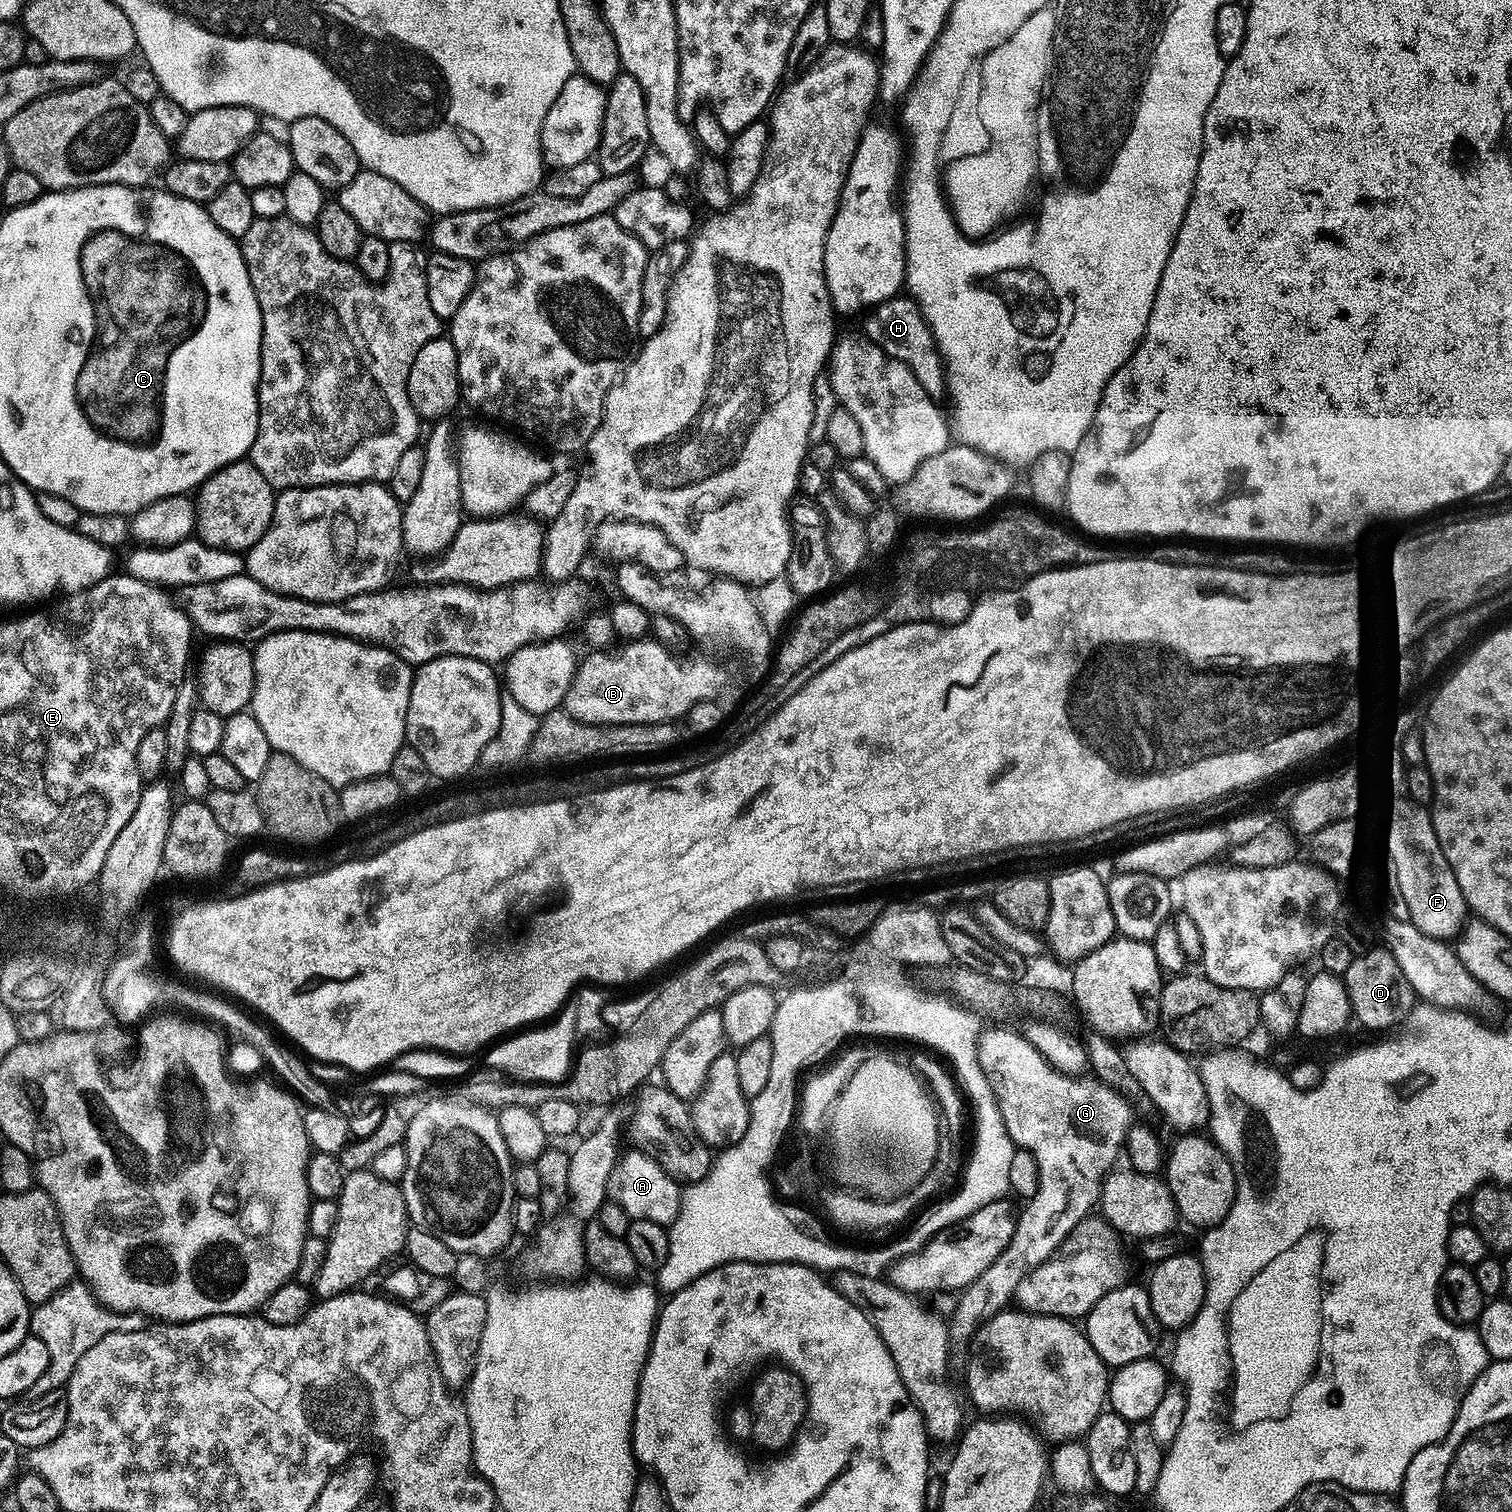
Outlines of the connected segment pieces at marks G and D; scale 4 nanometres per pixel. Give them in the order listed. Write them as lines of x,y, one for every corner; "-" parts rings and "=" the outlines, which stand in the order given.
988,1026
981,1031
976,1039
978,1066
982,1066
982,1074
986,1074
986,1082
990,1082
990,1090
996,1099
998,1110
1002,1114
1002,1122
1008,1131
1008,1137
1016,1148
1024,1148
1038,1162
1038,1190
1019,1209
1014,1238
1010,1238
1010,1246
1002,1250
1002,1254
973,1284
963,1289
960,1305
950,1319
950,1348
953,1353
969,1347
980,1325
997,1312
1007,1309
1016,1292
1018,1282
1032,1269
1045,1264
1051,1256
1055,1256
1064,1243
1087,1216
1093,1215
1100,1203
1105,1176
1111,1172
1115,1160
1122,1156
1124,1139
1128,1129
1134,1123
1133,1105
1099,1082
1088,1078
1073,1078
1062,1075
1034,1046
1028,1041
1027,1035
1011,1032
1008,1026
=
1373,946
1367,952
1353,955
1350,970
1344,972
1342,979
1355,1023
1364,1028
1392,1028
1402,1023
1411,1014
1412,1007
1418,1004
1418,997
1394,954
1384,946

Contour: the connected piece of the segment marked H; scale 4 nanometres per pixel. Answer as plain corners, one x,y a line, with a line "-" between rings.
897,294
877,304
863,317
863,335
874,341
888,356
901,360
917,376
918,382
928,391
929,396
939,397
939,392
945,389
944,365
940,354
936,349
936,340
932,337
932,331
928,323
924,321
924,315
920,308
907,294

